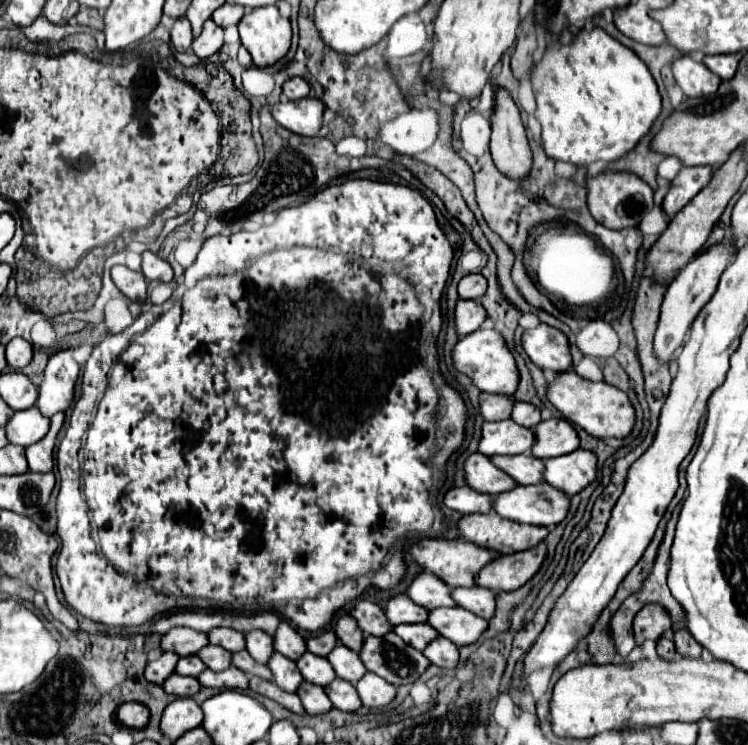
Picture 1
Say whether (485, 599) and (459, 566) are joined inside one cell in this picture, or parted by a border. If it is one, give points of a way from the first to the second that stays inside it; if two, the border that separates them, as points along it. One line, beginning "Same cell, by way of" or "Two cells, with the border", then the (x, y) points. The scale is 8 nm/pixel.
Two cells, with the border (452, 589), (460, 587), (472, 588), (478, 585)

